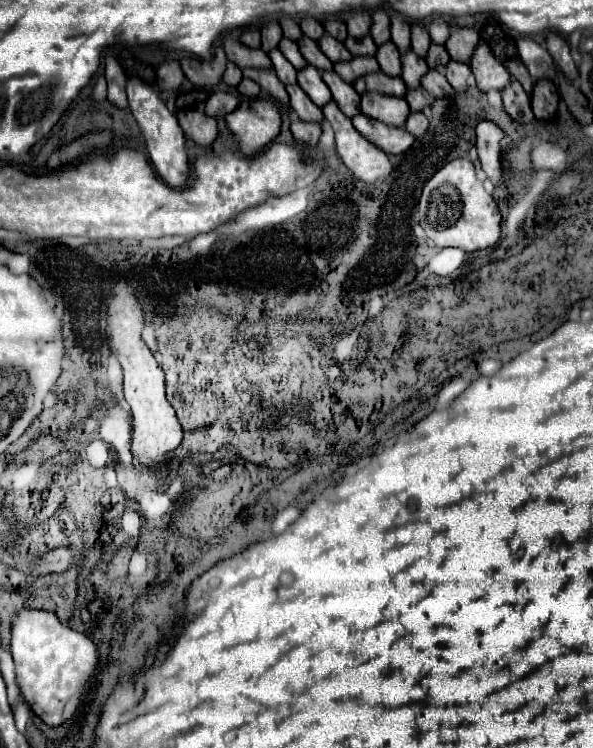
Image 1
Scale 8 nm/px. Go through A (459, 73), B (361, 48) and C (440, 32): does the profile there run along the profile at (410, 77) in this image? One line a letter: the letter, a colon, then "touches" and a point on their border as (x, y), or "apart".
A: apart
B: apart
C: apart

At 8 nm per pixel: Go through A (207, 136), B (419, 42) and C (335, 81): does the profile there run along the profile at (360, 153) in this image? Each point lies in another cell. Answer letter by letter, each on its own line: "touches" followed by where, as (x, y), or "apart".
A: apart
B: apart
C: touches (340, 109)

